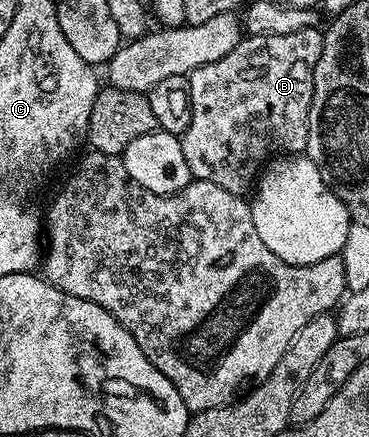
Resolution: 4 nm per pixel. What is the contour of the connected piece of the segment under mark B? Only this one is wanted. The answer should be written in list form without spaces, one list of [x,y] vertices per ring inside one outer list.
[[[319,26],[307,27],[298,33],[282,33],[281,35],[248,35],[241,38],[240,44],[226,57],[221,57],[218,61],[210,61],[210,65],[202,65],[194,69],[188,76],[190,81],[190,101],[192,102],[192,112],[190,113],[190,129],[180,136],[182,153],[186,156],[186,165],[190,165],[190,173],[193,179],[202,181],[214,181],[214,185],[226,189],[235,195],[244,195],[253,190],[262,168],[273,157],[283,155],[298,155],[308,150],[308,114],[312,104],[312,94],[314,93],[314,69],[318,65],[318,57],[322,57],[322,45],[324,44],[324,31]]]

